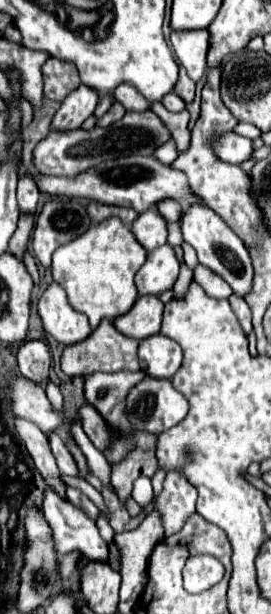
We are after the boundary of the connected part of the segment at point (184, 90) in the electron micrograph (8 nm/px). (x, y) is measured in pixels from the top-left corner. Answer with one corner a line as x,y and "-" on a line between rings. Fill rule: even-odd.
180,67
180,77
178,77
178,83
174,85
174,93
176,95
180,95
186,103
192,103
192,99
194,99
194,81
186,75
186,69
184,67

